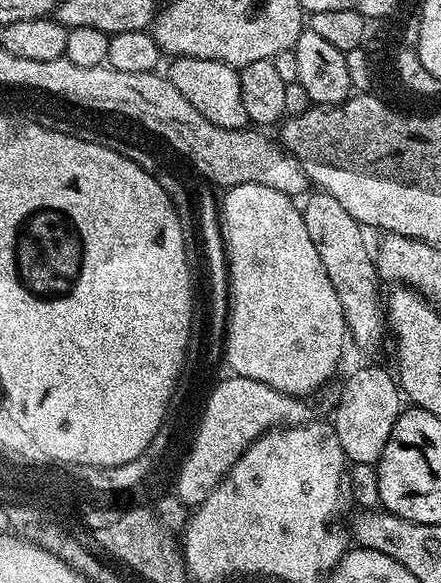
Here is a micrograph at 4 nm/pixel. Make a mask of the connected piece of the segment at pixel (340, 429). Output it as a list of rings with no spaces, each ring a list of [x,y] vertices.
[[[359,367],[343,383],[339,391],[339,403],[333,407],[335,436],[352,464],[378,464],[383,443],[393,429],[401,410],[401,392],[396,376],[383,367]]]

